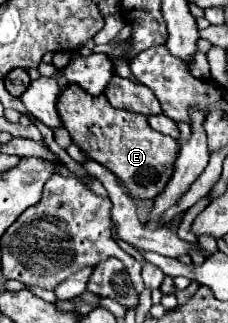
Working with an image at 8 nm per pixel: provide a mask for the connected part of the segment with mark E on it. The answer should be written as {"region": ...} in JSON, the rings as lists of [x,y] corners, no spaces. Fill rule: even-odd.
{"region":[[[68,85],[60,93],[56,109],[62,127],[70,133],[72,141],[90,159],[110,169],[134,199],[154,199],[164,189],[178,155],[178,141],[168,135],[156,133],[148,125],[144,115],[116,109],[104,95],[92,97],[90,93],[84,93],[80,85]]]}

